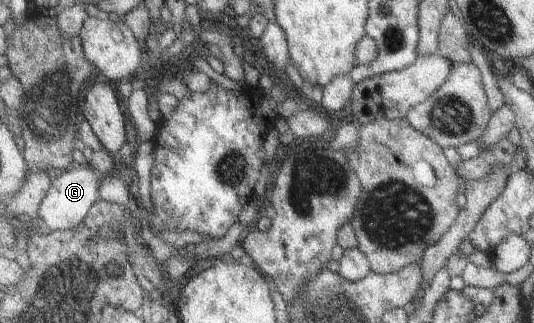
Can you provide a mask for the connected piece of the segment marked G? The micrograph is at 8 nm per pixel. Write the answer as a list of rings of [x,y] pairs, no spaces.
[[[87,164],[82,165],[79,169],[73,169],[73,171],[58,173],[52,181],[47,197],[43,199],[43,203],[39,207],[37,220],[32,225],[48,227],[51,231],[69,230],[78,227],[89,214],[89,209],[101,200],[99,187],[101,187],[102,179],[103,176]]]

